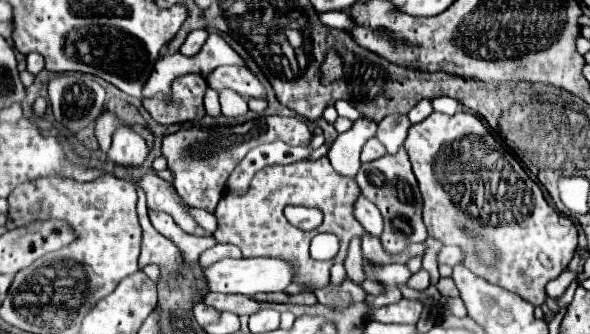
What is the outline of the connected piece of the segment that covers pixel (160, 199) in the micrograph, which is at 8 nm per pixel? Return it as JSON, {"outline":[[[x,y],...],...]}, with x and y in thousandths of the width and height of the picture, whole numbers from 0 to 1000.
{"outline":[[[244,521],[237,533],[237,557],[247,575],[247,599],[251,599],[251,623],[258,629],[275,629],[285,635],[295,665],[315,695],[315,701],[329,701],[329,707],[353,707],[349,695],[342,695],[342,683],[336,683],[329,671],[329,659],[322,659],[322,647],[315,647],[312,623],[302,611],[302,599],[295,599],[295,581],[288,575],[288,551],[275,533],[268,533],[264,521]]]}

